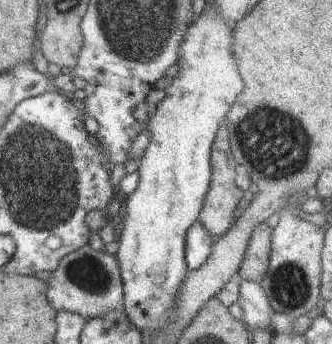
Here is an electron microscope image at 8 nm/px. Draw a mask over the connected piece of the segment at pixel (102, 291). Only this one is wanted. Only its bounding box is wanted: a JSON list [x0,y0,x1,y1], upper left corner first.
[46,245,123,320]

